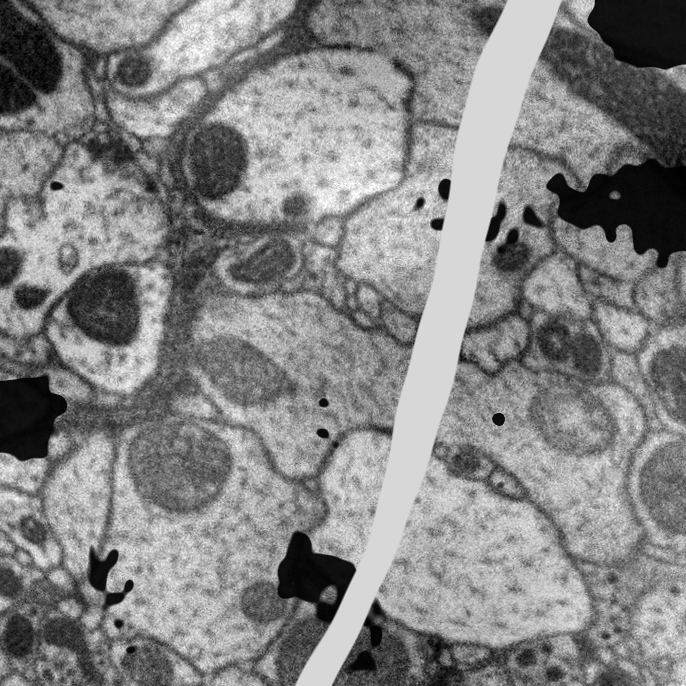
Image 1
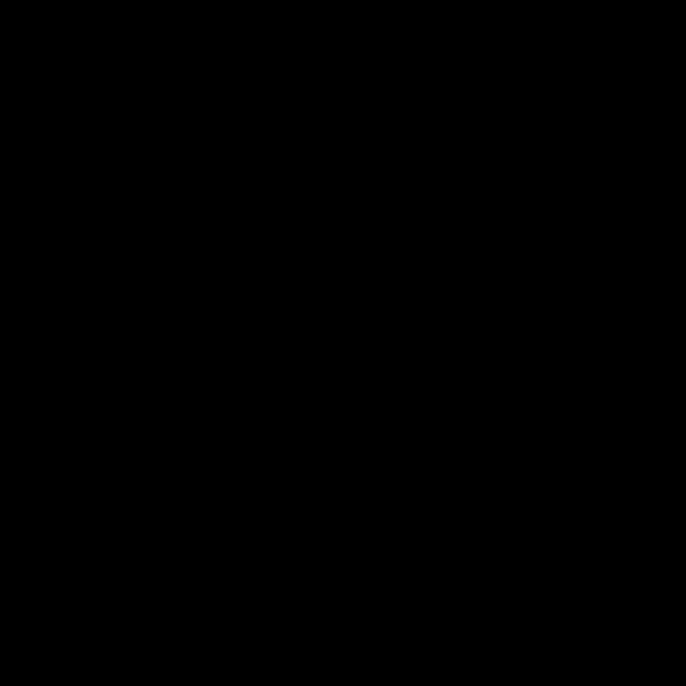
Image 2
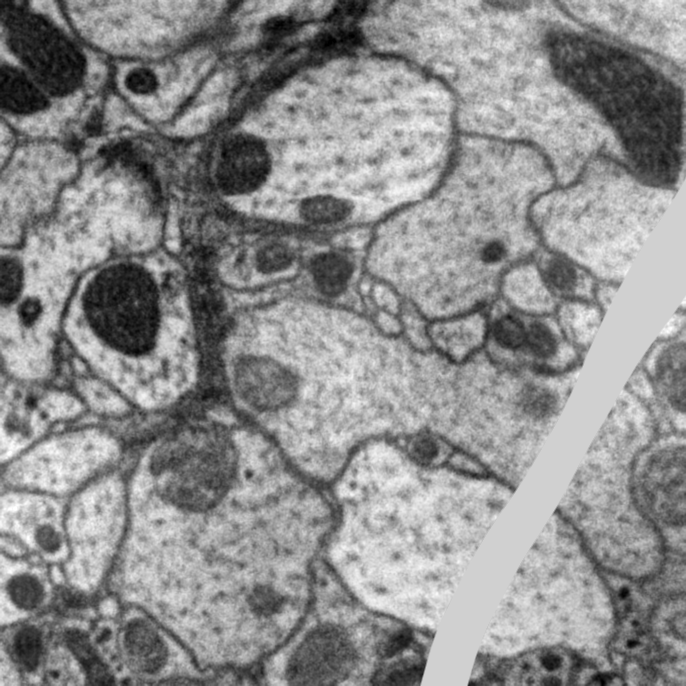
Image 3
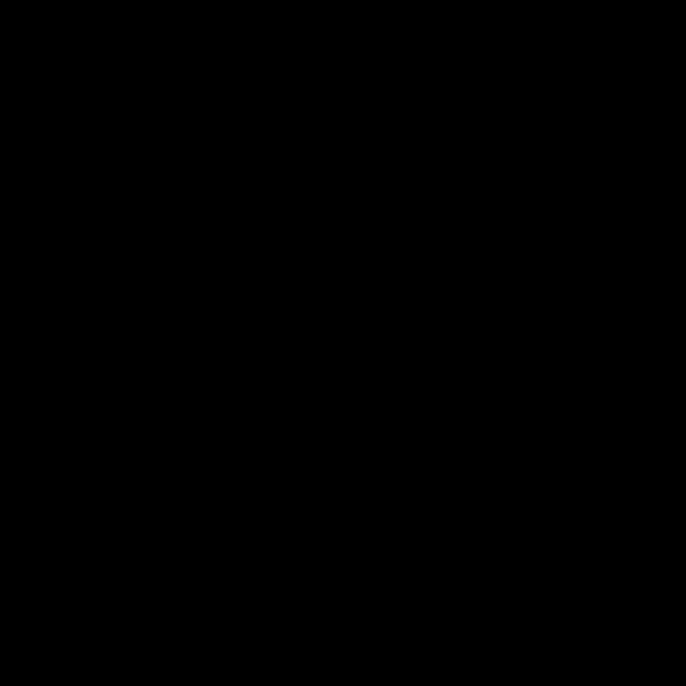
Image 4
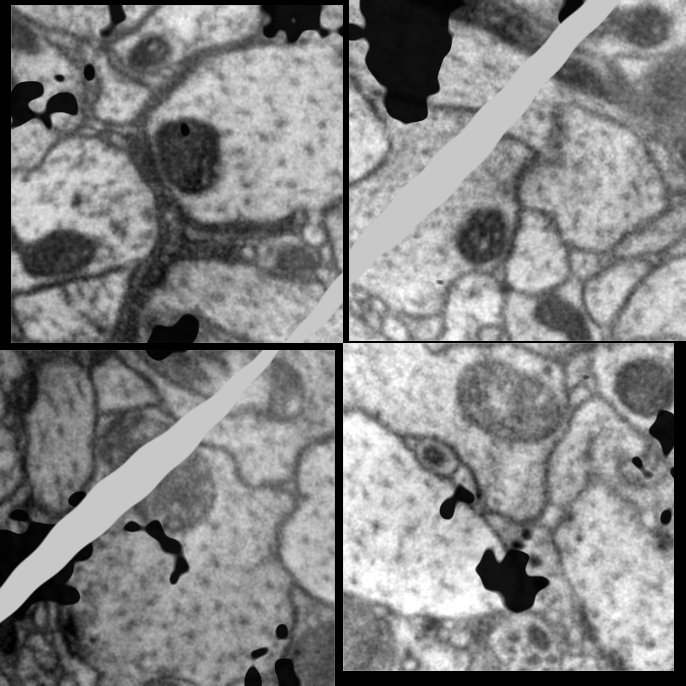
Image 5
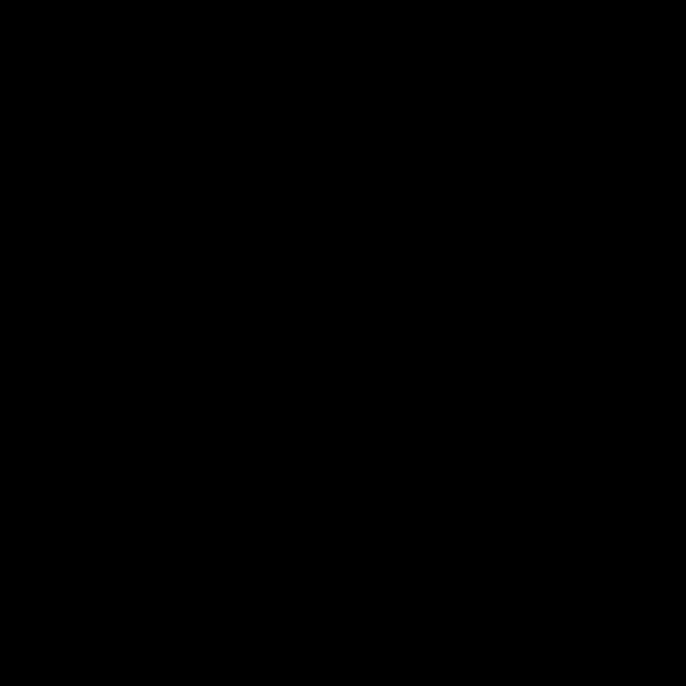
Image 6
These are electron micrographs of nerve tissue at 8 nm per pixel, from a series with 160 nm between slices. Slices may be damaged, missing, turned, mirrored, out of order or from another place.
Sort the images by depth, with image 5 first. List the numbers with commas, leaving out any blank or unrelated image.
5, 1, 3

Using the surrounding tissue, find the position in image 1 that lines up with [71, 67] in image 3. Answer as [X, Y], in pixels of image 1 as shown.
[64, 66]

